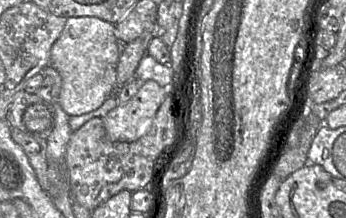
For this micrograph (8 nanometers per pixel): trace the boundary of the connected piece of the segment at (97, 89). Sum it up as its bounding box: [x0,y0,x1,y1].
[50,17,122,116]

